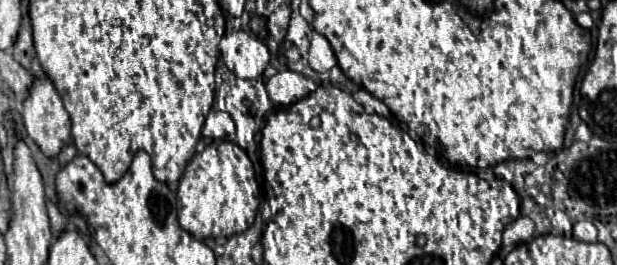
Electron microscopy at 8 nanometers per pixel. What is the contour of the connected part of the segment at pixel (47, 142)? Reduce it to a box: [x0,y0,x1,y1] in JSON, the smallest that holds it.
[24,79,72,157]

